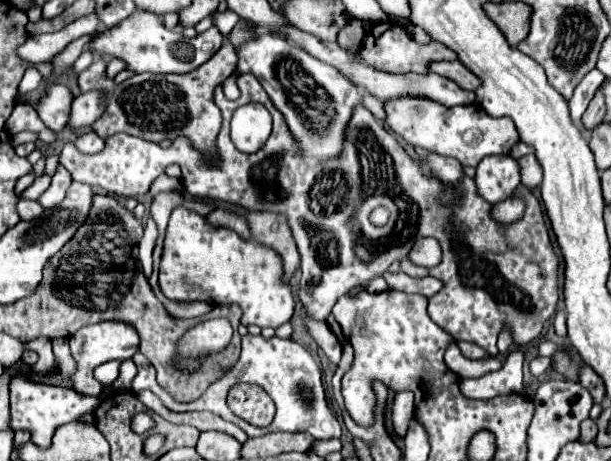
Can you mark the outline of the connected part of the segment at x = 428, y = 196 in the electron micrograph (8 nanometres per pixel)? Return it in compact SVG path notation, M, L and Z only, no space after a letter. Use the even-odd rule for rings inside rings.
M240 74L236 84L240 88L238 100L228 100L222 86L214 92L216 104L224 116L218 134L222 162L216 168L202 160L188 138L176 138L168 148L162 148L160 144L130 134L104 138L104 150L92 156L80 154L72 142L66 142L62 148L62 166L72 172L76 182L130 198L146 194L160 174L160 168L178 164L182 168L182 184L194 198L222 200L246 210L284 214L300 252L302 278L298 298L312 320L326 320L342 294L382 276L394 260L400 260L402 272L408 276L434 276L444 282L442 290L428 299L428 314L456 342L474 342L490 356L496 356L496 340L506 326L518 348L542 334L544 322L556 312L558 258L546 232L540 202L526 186L518 184L512 194L526 204L524 218L514 226L502 226L490 216L494 204L478 196L474 178L462 182L462 206L440 210L440 182L422 172L422 166L402 150L396 138L364 106L354 110L342 158L314 168L304 166L284 116L274 108L260 82L250 74ZM244 102L264 104L274 118L274 132L254 154L240 152L230 140L230 118ZM376 206L386 206L390 210L390 220L382 228L372 226L368 220L368 214ZM424 236L436 238L442 246L444 258L436 268L420 268L406 258L412 244Z

